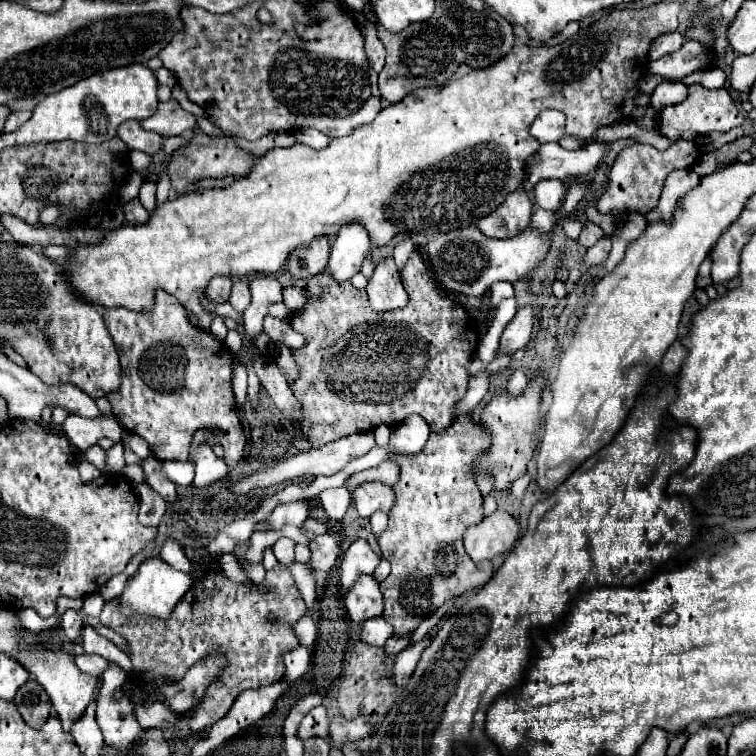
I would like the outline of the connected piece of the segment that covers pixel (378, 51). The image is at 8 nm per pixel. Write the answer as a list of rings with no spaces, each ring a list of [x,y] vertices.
[[[370,21],[364,27],[364,39],[366,39],[366,57],[372,61],[371,68],[379,73],[385,65],[386,49],[384,49],[382,41],[378,39],[376,29]]]

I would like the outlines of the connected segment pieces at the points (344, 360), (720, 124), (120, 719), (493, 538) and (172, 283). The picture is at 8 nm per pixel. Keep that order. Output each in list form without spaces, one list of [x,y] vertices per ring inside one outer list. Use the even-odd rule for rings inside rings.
[[[420,251],[410,255],[400,273],[410,301],[408,307],[402,309],[402,315],[394,319],[394,327],[386,327],[386,313],[376,313],[368,305],[364,289],[360,291],[348,281],[332,283],[326,271],[308,281],[306,291],[310,301],[290,319],[290,325],[306,337],[306,345],[294,349],[300,377],[290,385],[290,389],[302,403],[302,431],[314,439],[314,447],[324,447],[344,435],[372,431],[378,425],[394,427],[414,413],[424,417],[432,431],[450,427],[456,417],[456,403],[464,397],[468,387],[466,363],[476,355],[480,343],[476,323],[462,305],[456,305],[442,293]]]
[[[692,85],[686,101],[662,109],[662,113],[658,117],[660,133],[672,141],[676,141],[680,137],[680,133],[688,131],[688,129],[692,129],[696,133],[710,133],[710,131],[724,133],[724,131],[730,131],[742,123],[744,123],[744,113],[740,111],[740,107],[734,101],[734,97],[730,95],[730,91],[726,91],[726,89],[704,89],[702,85]]]
[[[108,665],[108,669],[102,673],[102,687],[96,699],[96,721],[102,729],[106,745],[132,755],[142,727],[134,717],[134,705],[130,697],[114,697],[124,681],[126,673],[118,665]]]
[[[504,509],[486,515],[478,525],[466,529],[464,549],[472,561],[486,561],[506,555],[518,537],[516,519]]]
[[[666,1],[666,3],[660,3],[660,5],[648,7],[648,9],[644,9],[644,13],[646,13],[644,17],[642,17],[642,11],[612,11],[610,15],[594,21],[594,25],[584,29],[580,35],[574,35],[560,45],[554,45],[554,47],[526,47],[526,45],[514,47],[514,51],[510,55],[506,55],[506,59],[500,59],[498,63],[494,63],[494,67],[488,67],[486,71],[474,71],[472,67],[462,65],[462,67],[458,67],[456,75],[444,83],[444,87],[430,87],[430,89],[426,87],[426,89],[412,91],[410,95],[406,95],[406,99],[402,99],[402,101],[398,101],[390,107],[384,107],[372,123],[354,129],[346,137],[332,139],[326,149],[316,151],[316,149],[310,149],[308,145],[302,145],[302,143],[296,143],[294,147],[288,147],[288,149],[272,149],[262,159],[256,161],[250,175],[232,181],[226,189],[206,189],[206,191],[182,193],[182,195],[174,197],[172,201],[168,199],[166,203],[158,205],[150,213],[150,219],[146,223],[142,223],[142,225],[124,223],[122,227],[108,231],[98,245],[76,247],[74,253],[70,253],[70,257],[68,257],[70,287],[82,299],[88,299],[88,303],[94,303],[94,305],[100,305],[100,307],[124,307],[124,309],[138,311],[138,313],[152,311],[156,291],[164,289],[170,295],[174,295],[188,311],[192,311],[194,315],[200,315],[202,313],[200,299],[206,293],[206,287],[208,287],[212,277],[216,277],[216,275],[244,277],[244,275],[250,275],[250,271],[274,275],[274,273],[278,273],[286,267],[286,259],[296,247],[308,247],[312,243],[312,239],[316,239],[320,235],[334,237],[334,235],[338,235],[340,225],[346,225],[346,223],[360,223],[368,231],[372,247],[388,245],[398,233],[432,235],[432,233],[448,233],[448,231],[458,229],[458,227],[474,225],[482,217],[486,217],[490,211],[494,211],[506,199],[508,193],[512,193],[520,187],[520,183],[524,179],[526,159],[530,155],[534,155],[534,151],[538,151],[538,141],[532,135],[528,135],[528,129],[530,129],[530,123],[536,119],[536,115],[540,111],[558,107],[558,111],[562,111],[566,115],[566,133],[570,137],[576,137],[580,141],[580,147],[584,147],[584,145],[594,141],[598,127],[626,119],[626,109],[630,111],[630,117],[632,117],[636,107],[648,107],[650,105],[650,93],[648,95],[640,93],[638,81],[640,81],[640,77],[644,77],[646,67],[648,67],[646,57],[648,57],[650,41],[658,37],[658,27],[666,27],[666,11],[678,11],[678,1]],[[640,43],[642,43],[642,71],[640,71],[640,57],[638,57]]]

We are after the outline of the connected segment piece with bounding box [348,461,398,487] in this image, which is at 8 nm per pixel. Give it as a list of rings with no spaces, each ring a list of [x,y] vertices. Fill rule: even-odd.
[[[382,461],[374,469],[368,469],[368,471],[352,475],[352,479],[348,481],[348,485],[360,485],[364,481],[382,481],[382,483],[386,483],[386,485],[392,487],[396,483],[396,479],[398,479],[398,467],[392,461]]]

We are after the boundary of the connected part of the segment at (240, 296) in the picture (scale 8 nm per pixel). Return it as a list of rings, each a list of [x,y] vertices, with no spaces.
[[[238,279],[232,287],[232,295],[230,295],[230,303],[238,313],[244,313],[246,307],[250,305],[250,289],[248,283],[244,279]]]

